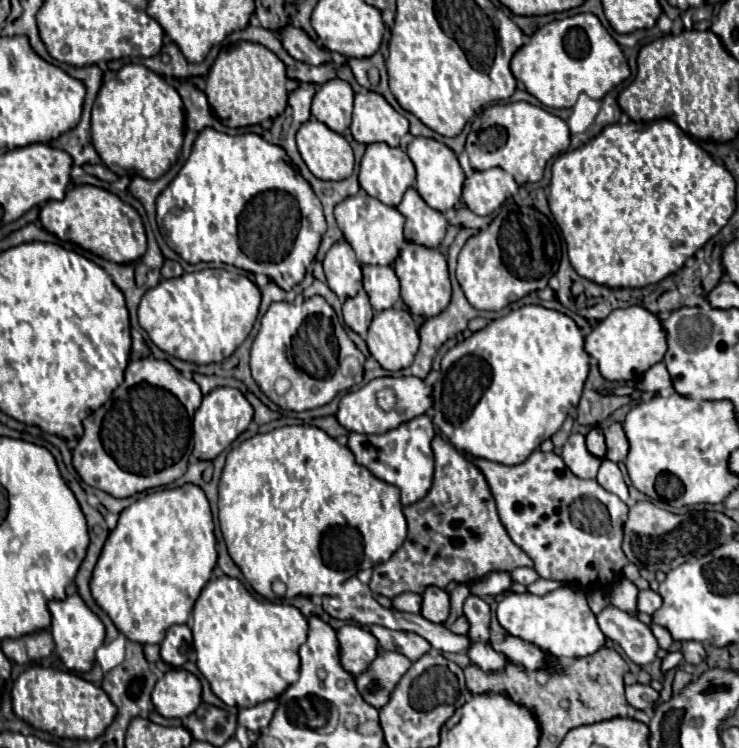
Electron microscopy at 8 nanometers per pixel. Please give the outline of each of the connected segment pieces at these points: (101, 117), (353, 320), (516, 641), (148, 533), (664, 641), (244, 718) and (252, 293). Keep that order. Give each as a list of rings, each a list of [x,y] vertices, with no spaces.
[[[125,64],[115,80],[103,84],[91,114],[93,146],[101,160],[109,168],[119,166],[149,180],[163,176],[177,162],[183,126],[183,102],[177,90],[141,64]]]
[[[365,290],[343,302],[343,320],[357,334],[361,336],[367,334],[371,318],[373,318],[373,308],[369,304],[369,296]]]
[[[507,636],[501,644],[493,644],[493,648],[501,654],[505,654],[509,660],[525,666],[527,670],[541,670],[541,672],[549,672],[551,668],[547,668],[543,664],[545,654],[541,648],[537,648],[535,644],[523,642],[521,638],[515,636]]]
[[[195,484],[158,488],[121,512],[93,570],[91,594],[129,640],[159,644],[169,626],[187,622],[215,564],[213,516],[205,492]]]
[[[651,624],[651,632],[655,634],[655,638],[657,638],[657,644],[663,648],[663,650],[667,650],[669,646],[671,646],[671,636],[669,636],[669,632],[665,632],[661,626],[655,626],[655,624]]]
[[[267,700],[253,708],[241,708],[237,714],[237,720],[241,726],[247,726],[253,732],[263,732],[269,726],[269,722],[273,720],[277,706],[279,706],[277,700]]]
[[[207,268],[161,280],[145,292],[139,304],[139,324],[167,354],[187,362],[211,364],[231,356],[243,344],[257,320],[259,302],[261,292],[247,276],[223,268]]]

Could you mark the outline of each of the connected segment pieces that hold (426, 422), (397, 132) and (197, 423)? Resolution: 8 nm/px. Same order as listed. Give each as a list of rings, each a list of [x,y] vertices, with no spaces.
[[[417,416],[417,420],[409,420],[409,424],[401,424],[393,432],[385,434],[349,434],[349,450],[353,452],[357,464],[365,466],[373,476],[383,482],[395,484],[401,490],[403,506],[409,506],[431,488],[433,480],[433,450],[431,440],[435,436],[433,422],[429,416]]]
[[[359,92],[355,94],[351,134],[361,144],[385,142],[399,146],[399,140],[409,132],[409,122],[401,116],[381,94]]]
[[[221,386],[205,394],[201,406],[195,410],[193,416],[193,456],[197,456],[199,460],[217,458],[243,430],[247,430],[251,420],[253,420],[253,406],[237,388]]]

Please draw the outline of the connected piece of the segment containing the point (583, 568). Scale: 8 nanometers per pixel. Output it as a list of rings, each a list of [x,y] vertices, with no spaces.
[[[535,450],[525,462],[515,466],[505,466],[473,456],[469,456],[469,460],[483,472],[497,502],[499,518],[511,540],[533,560],[541,578],[567,580],[579,584],[585,592],[601,590],[605,594],[621,578],[621,568],[627,564],[625,554],[621,552],[621,524],[625,522],[629,508],[615,494],[603,490],[597,480],[583,480],[573,476],[573,472],[565,468],[565,462],[555,452]]]

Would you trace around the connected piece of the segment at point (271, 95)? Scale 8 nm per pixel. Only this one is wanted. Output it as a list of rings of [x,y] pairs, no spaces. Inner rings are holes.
[[[237,42],[231,48],[223,48],[217,56],[217,60],[213,62],[209,74],[207,74],[207,88],[205,88],[205,96],[209,100],[209,106],[213,110],[213,114],[229,128],[243,128],[243,126],[253,126],[253,124],[261,124],[267,118],[275,118],[285,110],[287,104],[287,76],[285,76],[285,64],[273,54],[269,52],[269,48],[261,46],[261,44],[253,44],[253,42]]]

